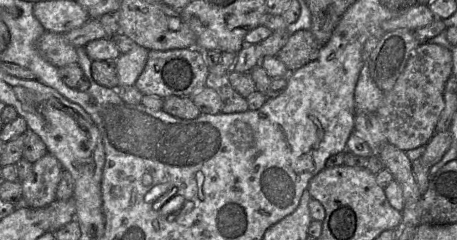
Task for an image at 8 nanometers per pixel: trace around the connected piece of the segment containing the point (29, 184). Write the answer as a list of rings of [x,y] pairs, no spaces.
[[[47,153],[33,163],[31,175],[21,182],[22,205],[43,208],[56,200],[63,167],[56,157]]]

